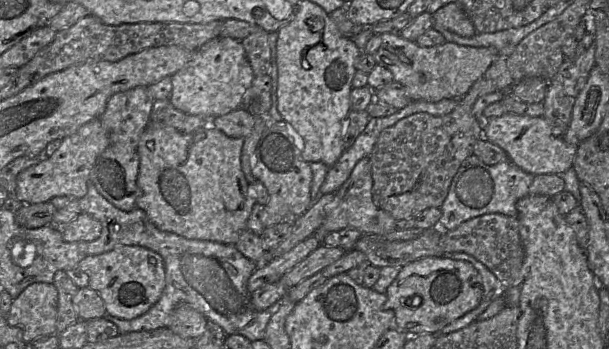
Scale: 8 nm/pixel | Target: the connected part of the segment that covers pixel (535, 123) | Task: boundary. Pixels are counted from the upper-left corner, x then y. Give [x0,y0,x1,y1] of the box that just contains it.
[482,113,576,175]

